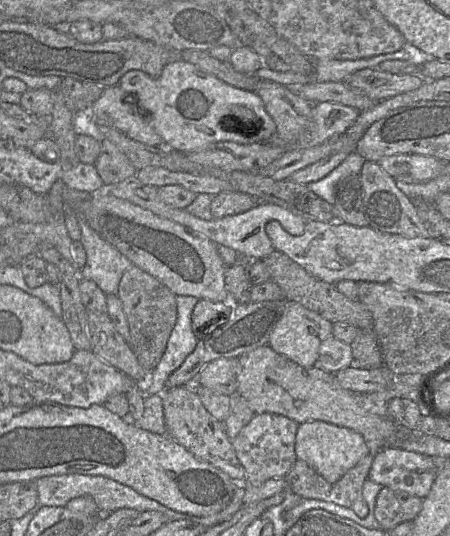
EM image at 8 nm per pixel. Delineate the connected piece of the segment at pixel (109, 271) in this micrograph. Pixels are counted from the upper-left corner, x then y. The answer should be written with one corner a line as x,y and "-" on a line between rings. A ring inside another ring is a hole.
82,214
76,216
81,227
81,242
87,254
80,277
95,282
105,295
117,295
123,273
133,264
94,231

